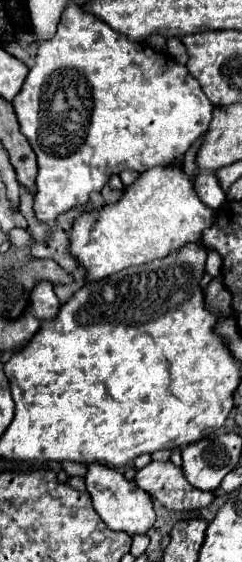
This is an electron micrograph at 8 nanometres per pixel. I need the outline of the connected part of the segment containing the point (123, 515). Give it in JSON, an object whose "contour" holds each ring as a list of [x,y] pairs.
{"contour":[[[88,465],[88,473],[84,481],[94,501],[96,513],[112,531],[122,531],[134,537],[134,535],[144,535],[154,525],[156,515],[154,515],[150,493],[142,491],[134,481],[128,481],[118,469],[110,469],[104,465]]]}

